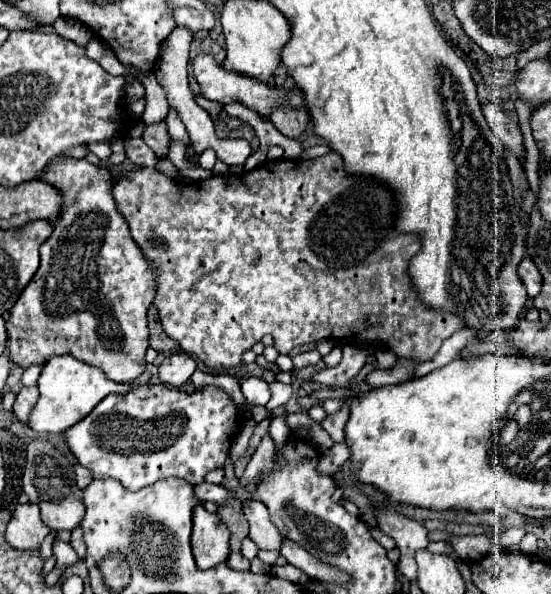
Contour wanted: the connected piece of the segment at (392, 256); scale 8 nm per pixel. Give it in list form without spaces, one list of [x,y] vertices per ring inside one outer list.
[[[328,152],[320,158],[312,160],[276,160],[264,162],[250,172],[244,174],[226,174],[226,176],[210,176],[208,180],[178,186],[174,180],[156,172],[154,168],[136,168],[126,172],[112,188],[112,196],[116,202],[116,210],[130,224],[130,234],[138,248],[142,250],[148,264],[154,268],[156,276],[156,298],[154,306],[158,308],[164,332],[180,342],[180,348],[192,356],[198,356],[206,366],[222,372],[232,366],[242,364],[242,354],[250,350],[264,334],[270,334],[276,342],[276,350],[280,354],[288,354],[292,348],[320,342],[320,340],[342,340],[342,338],[358,338],[370,328],[370,342],[374,346],[386,346],[394,350],[398,356],[414,358],[414,360],[430,360],[442,346],[446,338],[458,332],[464,326],[460,314],[452,314],[446,310],[430,310],[420,302],[420,296],[412,284],[408,274],[410,260],[420,252],[420,236],[412,232],[398,232],[398,202],[396,194],[392,194],[390,186],[370,176],[352,176],[344,170],[344,160],[336,152]]]

